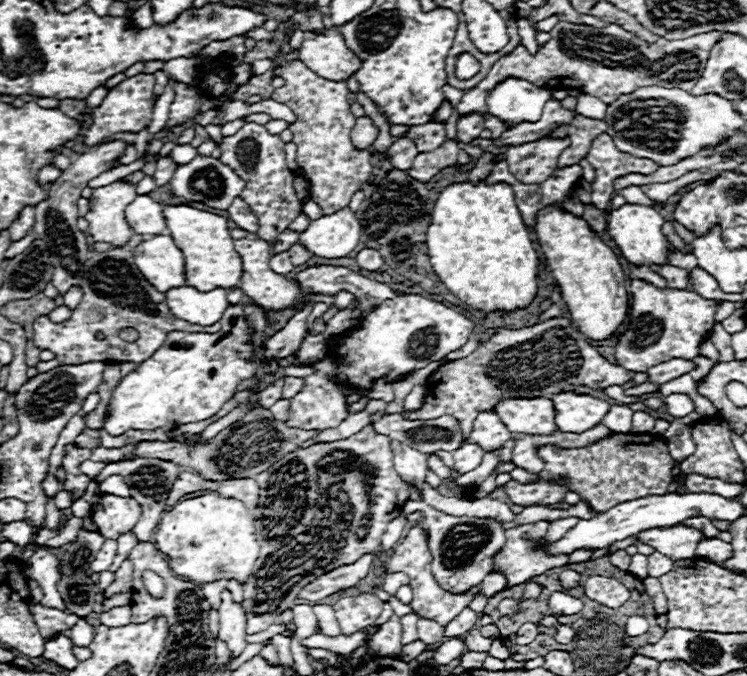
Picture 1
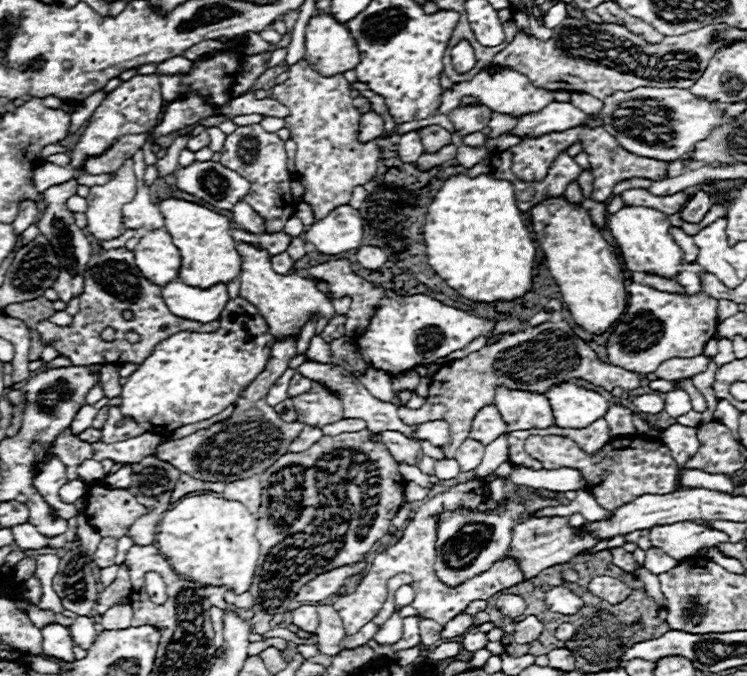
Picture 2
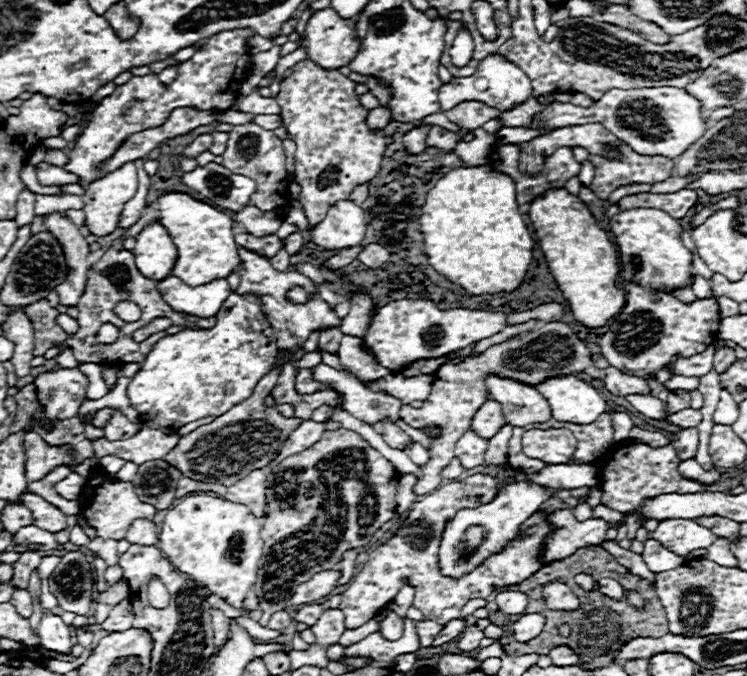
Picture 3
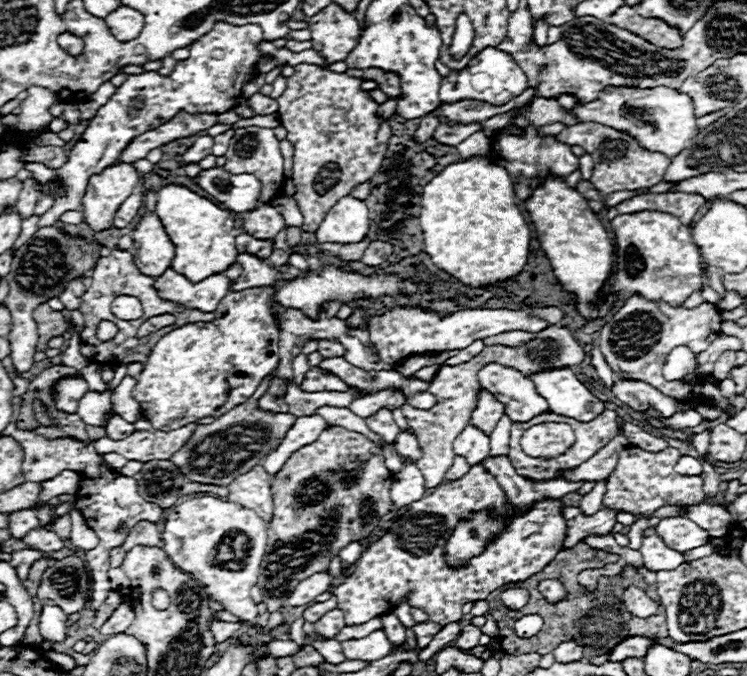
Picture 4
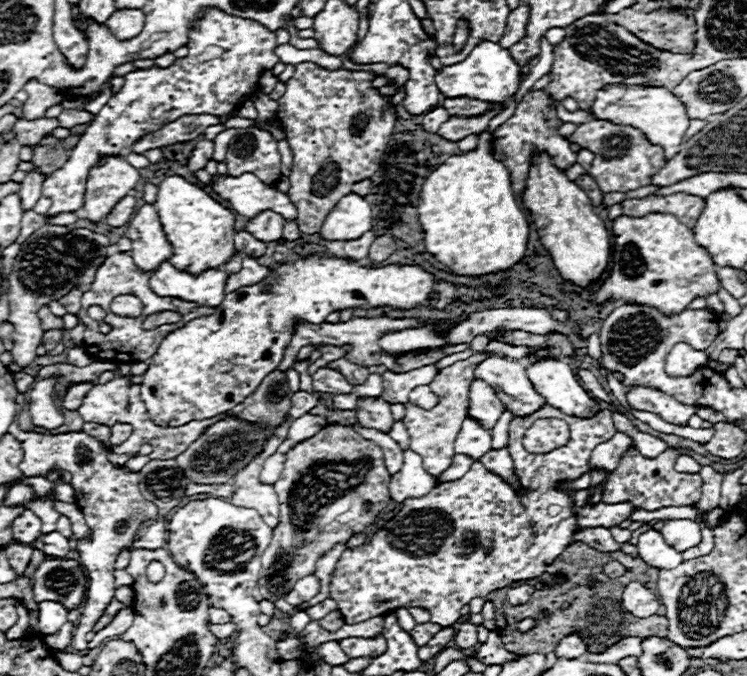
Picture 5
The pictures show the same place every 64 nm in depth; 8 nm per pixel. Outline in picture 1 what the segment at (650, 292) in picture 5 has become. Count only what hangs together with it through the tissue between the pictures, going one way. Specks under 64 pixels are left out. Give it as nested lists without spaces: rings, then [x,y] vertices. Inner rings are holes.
[[[624,204],[618,210],[608,212],[608,234],[620,248],[622,256],[632,264],[666,264],[668,256],[668,240],[660,232],[664,218],[650,206],[640,204]]]

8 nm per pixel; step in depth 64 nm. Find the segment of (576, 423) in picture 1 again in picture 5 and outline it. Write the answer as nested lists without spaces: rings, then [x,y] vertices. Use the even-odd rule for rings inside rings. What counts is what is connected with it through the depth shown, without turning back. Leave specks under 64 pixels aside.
[[[538,360],[526,366],[530,382],[560,412],[578,418],[590,418],[600,412],[600,404],[580,386],[572,368],[560,360]]]

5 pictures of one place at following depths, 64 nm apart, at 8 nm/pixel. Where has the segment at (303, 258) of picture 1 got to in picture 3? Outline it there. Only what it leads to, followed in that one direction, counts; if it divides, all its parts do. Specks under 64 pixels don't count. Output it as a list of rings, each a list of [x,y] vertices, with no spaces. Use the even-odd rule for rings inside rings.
[[[300,232],[290,234],[290,236],[286,238],[286,252],[288,252],[288,254],[298,254],[302,248],[304,248],[304,240],[302,240]]]

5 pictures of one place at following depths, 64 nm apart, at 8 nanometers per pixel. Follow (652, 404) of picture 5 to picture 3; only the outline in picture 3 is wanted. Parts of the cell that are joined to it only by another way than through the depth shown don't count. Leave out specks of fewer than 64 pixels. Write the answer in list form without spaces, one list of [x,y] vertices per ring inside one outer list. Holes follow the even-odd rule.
[[[548,322],[548,324],[540,326],[538,330],[532,330],[524,336],[510,338],[502,344],[496,344],[496,346],[484,350],[482,354],[468,356],[460,364],[450,364],[448,362],[448,364],[440,366],[434,374],[432,392],[426,398],[426,404],[422,408],[404,406],[408,412],[400,412],[400,418],[412,428],[424,428],[424,426],[430,426],[430,424],[442,428],[442,438],[432,442],[430,462],[422,468],[424,478],[414,486],[414,492],[418,496],[426,496],[440,486],[440,482],[442,482],[440,470],[454,458],[452,450],[454,450],[456,442],[468,432],[472,416],[476,414],[476,410],[490,398],[488,388],[486,388],[486,376],[498,374],[498,376],[506,376],[506,378],[512,378],[512,380],[522,382],[522,384],[538,386],[540,382],[544,382],[548,378],[576,374],[576,372],[586,372],[592,378],[602,380],[606,390],[616,394],[616,396],[650,394],[648,384],[646,384],[644,378],[624,374],[624,372],[620,372],[618,368],[612,368],[612,366],[598,368],[592,360],[590,350],[586,348],[586,344],[580,338],[576,338],[572,328],[564,322]]]

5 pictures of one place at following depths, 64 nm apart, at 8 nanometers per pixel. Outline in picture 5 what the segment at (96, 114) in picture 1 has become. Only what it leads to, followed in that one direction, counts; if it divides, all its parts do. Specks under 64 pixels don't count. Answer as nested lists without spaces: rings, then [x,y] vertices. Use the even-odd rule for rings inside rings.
[[[210,10],[196,26],[194,32],[190,32],[190,54],[186,58],[178,58],[170,68],[148,68],[148,70],[136,70],[126,74],[126,82],[120,92],[116,92],[108,104],[98,112],[98,116],[88,124],[86,132],[70,152],[68,162],[52,172],[44,184],[42,184],[42,196],[52,200],[50,210],[46,212],[46,224],[52,216],[62,212],[76,212],[84,204],[84,192],[86,192],[86,180],[92,166],[104,164],[102,156],[120,156],[122,150],[130,148],[138,138],[142,138],[148,132],[156,132],[168,122],[174,122],[178,116],[184,114],[212,114],[212,116],[226,116],[242,100],[252,92],[252,88],[258,84],[258,78],[262,70],[270,70],[274,64],[278,64],[278,56],[274,54],[276,48],[276,34],[262,28],[262,24],[254,20],[238,20],[234,16],[226,16],[218,10]]]

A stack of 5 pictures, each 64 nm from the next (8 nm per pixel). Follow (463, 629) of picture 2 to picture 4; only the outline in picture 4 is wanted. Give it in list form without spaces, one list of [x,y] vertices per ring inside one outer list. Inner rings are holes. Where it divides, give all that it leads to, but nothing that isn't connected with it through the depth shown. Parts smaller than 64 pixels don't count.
[[[450,622],[450,624],[446,624],[440,632],[438,632],[438,636],[434,636],[434,640],[426,646],[426,648],[422,648],[420,650],[420,660],[430,660],[436,652],[440,652],[444,646],[448,646],[450,642],[454,642],[456,638],[458,638],[458,634],[460,634],[460,630],[462,630],[462,626],[460,626],[460,622]]]

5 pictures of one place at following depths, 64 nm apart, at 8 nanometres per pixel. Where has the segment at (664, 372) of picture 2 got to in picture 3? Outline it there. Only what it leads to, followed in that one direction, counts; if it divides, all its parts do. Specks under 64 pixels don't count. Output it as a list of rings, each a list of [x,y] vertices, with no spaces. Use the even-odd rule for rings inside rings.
[[[708,346],[706,352],[690,358],[678,358],[672,366],[674,376],[704,376],[712,370],[712,360],[714,360],[714,348]]]

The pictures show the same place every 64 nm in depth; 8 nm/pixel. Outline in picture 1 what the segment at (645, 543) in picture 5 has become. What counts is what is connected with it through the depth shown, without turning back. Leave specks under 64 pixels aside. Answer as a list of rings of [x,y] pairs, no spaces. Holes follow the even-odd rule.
[[[660,552],[650,554],[650,556],[648,556],[648,576],[660,578],[660,576],[664,576],[666,572],[670,572],[672,564],[674,564],[674,562],[672,562],[668,556],[660,554]]]

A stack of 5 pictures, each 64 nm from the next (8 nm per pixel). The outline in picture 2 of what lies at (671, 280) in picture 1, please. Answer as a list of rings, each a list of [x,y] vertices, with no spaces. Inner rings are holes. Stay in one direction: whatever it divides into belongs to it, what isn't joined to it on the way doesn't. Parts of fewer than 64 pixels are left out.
[[[682,270],[682,272],[676,276],[676,282],[678,282],[680,286],[684,286],[686,292],[690,292],[690,294],[700,292],[700,278],[698,278],[698,274],[694,274],[694,272]]]

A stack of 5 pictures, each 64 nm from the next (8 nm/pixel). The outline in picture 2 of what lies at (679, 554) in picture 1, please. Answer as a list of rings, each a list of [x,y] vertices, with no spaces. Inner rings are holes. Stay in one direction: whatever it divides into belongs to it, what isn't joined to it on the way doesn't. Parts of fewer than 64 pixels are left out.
[[[694,522],[654,526],[648,538],[654,548],[660,548],[678,562],[684,558],[692,558],[700,548],[710,548],[718,542],[728,542],[728,536],[724,532],[708,530]]]

